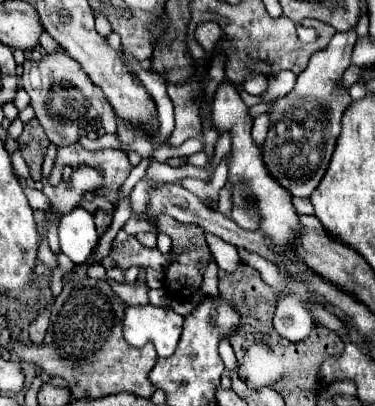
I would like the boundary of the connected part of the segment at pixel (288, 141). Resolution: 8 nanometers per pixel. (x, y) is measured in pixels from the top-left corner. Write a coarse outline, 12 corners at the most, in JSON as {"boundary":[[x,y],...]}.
{"boundary":[[355,28],[311,56],[279,98],[265,164],[293,196],[329,166],[351,104],[337,88]]}

